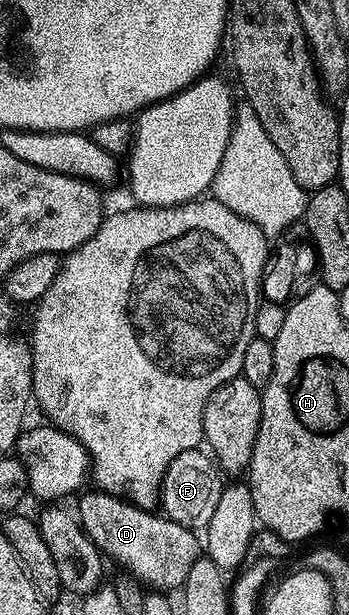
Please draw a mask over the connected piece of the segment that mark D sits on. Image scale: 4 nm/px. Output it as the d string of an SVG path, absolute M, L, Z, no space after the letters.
M84 491L74 508L84 534L109 562L117 561L123 572L152 591L173 591L183 586L190 567L202 556L202 541L193 530L168 516L149 511L112 493Z

